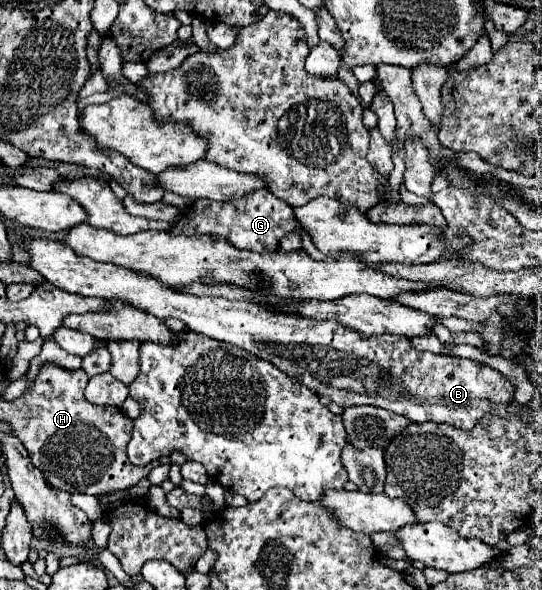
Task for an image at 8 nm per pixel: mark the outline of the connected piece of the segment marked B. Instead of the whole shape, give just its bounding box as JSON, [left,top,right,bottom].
[18,238,516,430]

